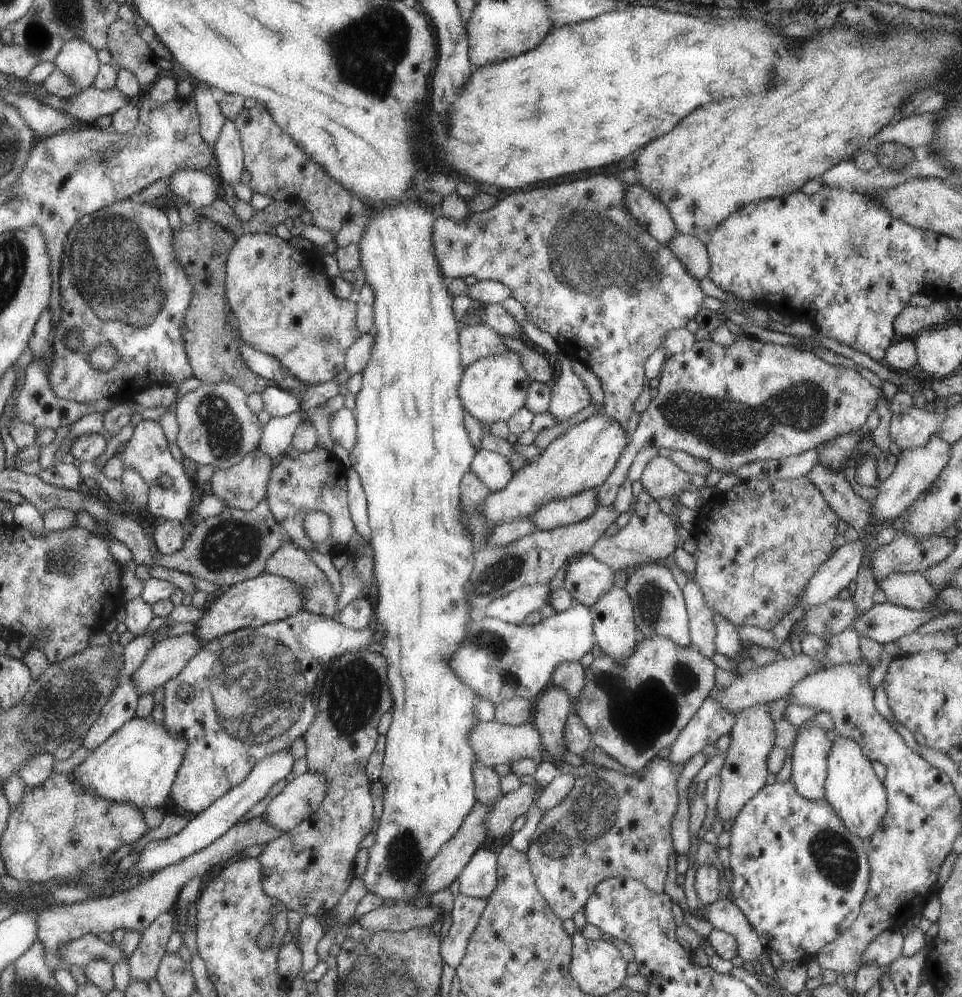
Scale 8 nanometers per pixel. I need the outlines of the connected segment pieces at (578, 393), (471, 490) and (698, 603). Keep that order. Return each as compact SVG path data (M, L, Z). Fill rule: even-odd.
M559 353L562 363L562 374L550 385L550 408L548 414L558 422L567 422L574 414L586 408L592 402L592 396L586 384L572 368L572 360Z
M471 470L464 476L462 482L462 504L467 514L467 522L474 534L475 550L483 550L488 544L491 531L486 526L484 516L480 514L480 506L484 506L484 500L490 496L488 486L478 479Z
M688 581L683 589L684 599L688 610L688 625L690 628L691 645L698 649L703 656L715 658L715 639L718 635L714 618L715 613L704 600L703 590L696 582Z

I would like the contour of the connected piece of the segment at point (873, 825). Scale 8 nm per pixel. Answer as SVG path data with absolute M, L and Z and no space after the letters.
M837 735L833 743L835 746L832 747L831 758L827 760L826 799L850 831L868 842L887 815L889 805L886 785L874 774L870 758L855 740Z

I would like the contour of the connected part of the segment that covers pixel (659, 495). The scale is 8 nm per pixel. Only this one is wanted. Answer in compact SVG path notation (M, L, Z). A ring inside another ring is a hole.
M656 456L646 464L641 480L644 490L660 501L662 498L673 500L674 496L682 495L686 489L695 488L690 483L691 477L669 458Z

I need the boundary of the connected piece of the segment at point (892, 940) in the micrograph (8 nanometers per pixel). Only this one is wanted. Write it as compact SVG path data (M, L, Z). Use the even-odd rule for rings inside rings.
M899 930L884 931L877 939L868 944L867 951L864 952L862 964L876 962L878 966L886 967L892 965L903 955L903 941Z

